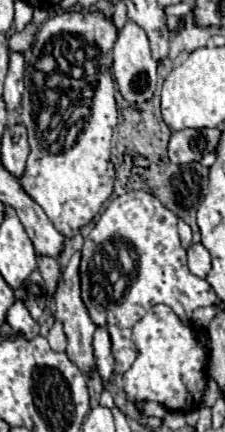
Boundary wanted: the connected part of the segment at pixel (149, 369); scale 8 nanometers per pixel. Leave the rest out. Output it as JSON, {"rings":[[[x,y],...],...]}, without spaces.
{"rings":[[[166,304],[152,306],[146,312],[146,316],[132,328],[132,346],[136,350],[136,362],[122,376],[126,398],[130,402],[158,402],[170,412],[186,414],[186,412],[196,410],[202,402],[204,388],[206,388],[206,382],[208,382],[208,376],[206,376],[208,354],[206,354],[206,348],[200,344],[198,336],[200,336],[200,332],[194,330],[192,322],[180,320],[170,306],[166,306]]]}

